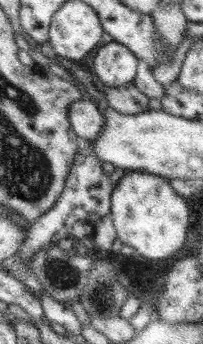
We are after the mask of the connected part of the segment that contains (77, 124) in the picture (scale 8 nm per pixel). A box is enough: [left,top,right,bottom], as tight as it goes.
[68,99,104,142]

